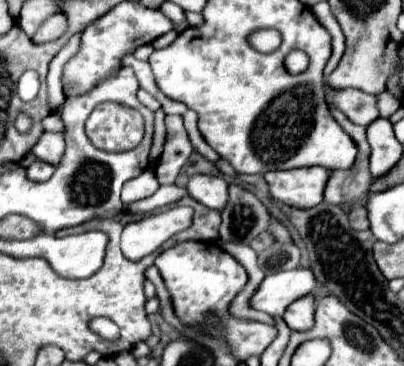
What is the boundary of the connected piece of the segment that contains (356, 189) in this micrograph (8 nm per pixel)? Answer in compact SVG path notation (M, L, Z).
M335 116L335 120L341 124L341 128L353 138L357 144L357 160L353 168L349 170L329 170L329 180L325 186L323 202L329 204L343 204L343 202L357 202L363 198L369 190L371 174L369 174L369 144L365 138L365 128L349 122L345 116Z

